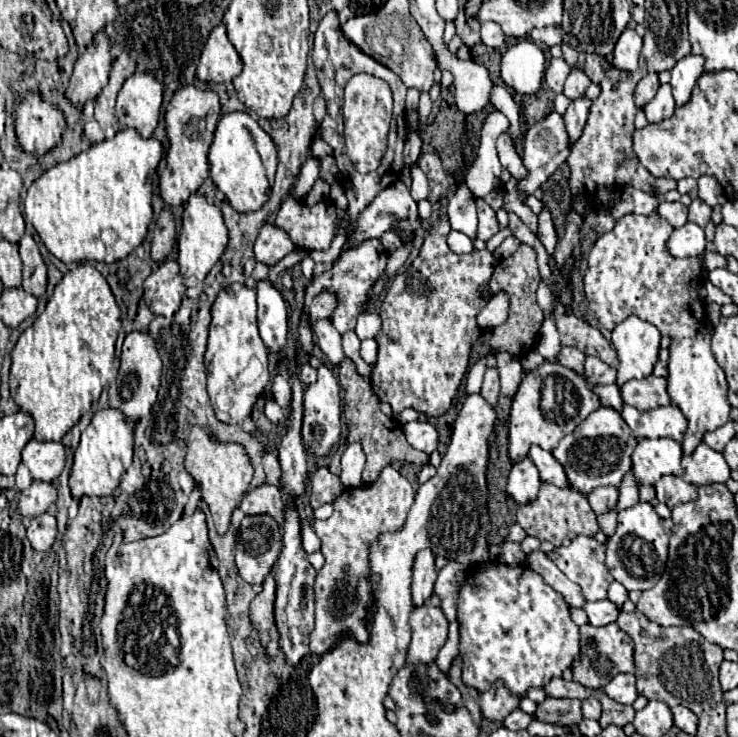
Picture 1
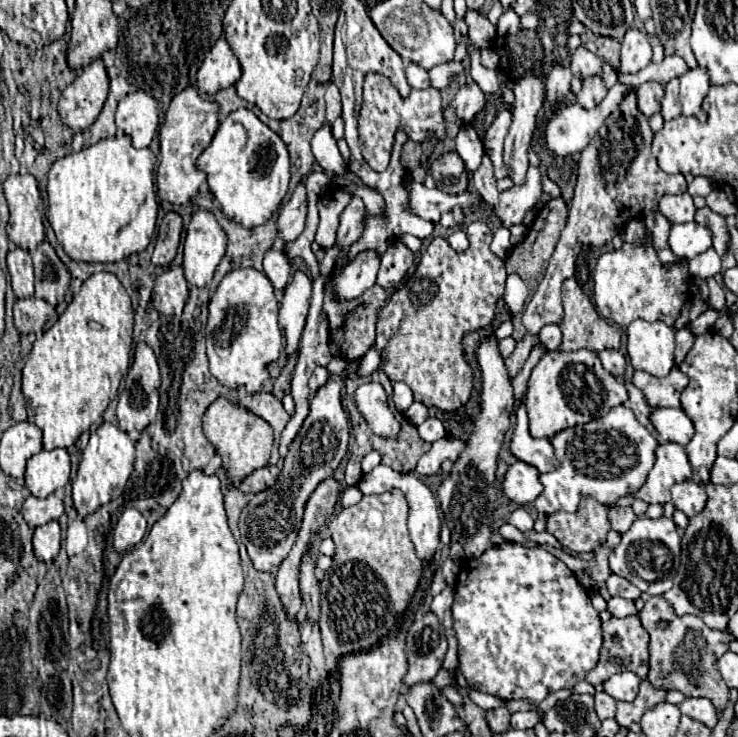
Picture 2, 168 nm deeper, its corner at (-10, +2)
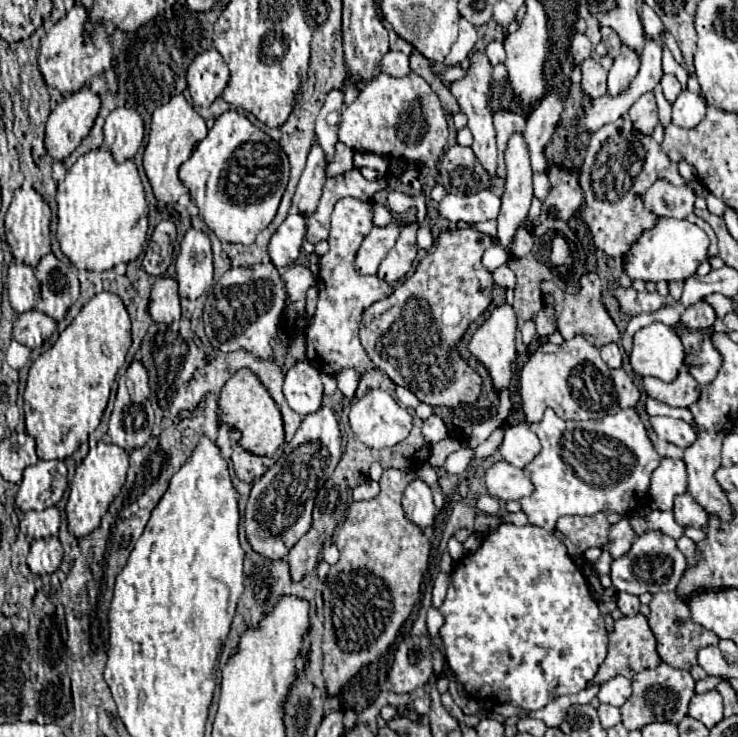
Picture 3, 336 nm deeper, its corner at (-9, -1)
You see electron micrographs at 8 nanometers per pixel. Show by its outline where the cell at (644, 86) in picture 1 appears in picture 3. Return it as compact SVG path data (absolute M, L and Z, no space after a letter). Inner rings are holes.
M652 92L642 94L630 108L630 118L634 122L634 128L638 128L644 134L652 134L654 126L658 124L658 108L656 98Z

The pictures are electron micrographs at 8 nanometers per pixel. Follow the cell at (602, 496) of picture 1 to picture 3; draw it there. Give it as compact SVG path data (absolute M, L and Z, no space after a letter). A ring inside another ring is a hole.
M622 516L616 524L610 526L610 540L608 540L608 552L612 554L612 558L620 558L622 554L626 554L630 550L630 544L634 540L634 530L630 526L628 516Z

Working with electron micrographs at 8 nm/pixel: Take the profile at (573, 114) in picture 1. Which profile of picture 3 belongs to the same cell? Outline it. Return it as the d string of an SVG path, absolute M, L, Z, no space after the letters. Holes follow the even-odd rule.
M594 58L582 62L582 92L588 98L600 98L606 94L606 72Z

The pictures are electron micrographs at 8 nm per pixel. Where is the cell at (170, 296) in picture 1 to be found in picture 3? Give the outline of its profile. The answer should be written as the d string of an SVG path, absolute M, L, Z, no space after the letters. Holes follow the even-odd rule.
M160 278L152 286L150 316L154 322L172 324L180 320L180 296L178 296L178 282L174 278Z

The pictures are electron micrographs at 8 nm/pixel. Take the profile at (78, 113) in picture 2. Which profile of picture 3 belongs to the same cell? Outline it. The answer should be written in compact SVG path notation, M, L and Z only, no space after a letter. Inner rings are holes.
M88 84L66 96L64 102L52 110L46 122L46 150L54 160L64 160L76 150L82 138L88 136L98 112L100 98Z

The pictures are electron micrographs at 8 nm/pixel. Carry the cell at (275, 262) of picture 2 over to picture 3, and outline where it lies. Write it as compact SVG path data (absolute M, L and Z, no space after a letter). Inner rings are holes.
M290 214L276 230L276 234L268 244L268 256L278 270L292 266L296 262L302 248L304 232L306 232L306 218L300 214Z

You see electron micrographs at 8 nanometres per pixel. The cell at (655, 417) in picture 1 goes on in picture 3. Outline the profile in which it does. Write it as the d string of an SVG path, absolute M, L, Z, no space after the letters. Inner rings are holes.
M654 416L650 418L650 422L660 440L672 442L678 448L688 448L696 440L696 430L684 420L676 420L670 416Z

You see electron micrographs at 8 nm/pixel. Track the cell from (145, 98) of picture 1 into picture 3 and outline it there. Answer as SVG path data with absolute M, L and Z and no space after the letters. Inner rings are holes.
M116 108L104 124L104 136L116 162L134 158L144 140L144 122L134 108Z

